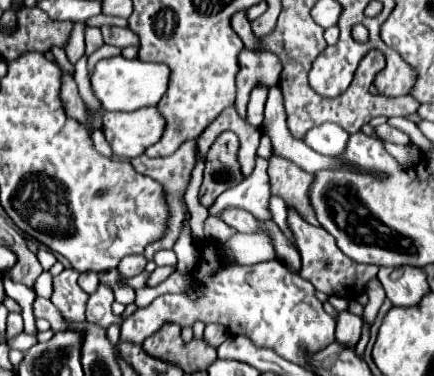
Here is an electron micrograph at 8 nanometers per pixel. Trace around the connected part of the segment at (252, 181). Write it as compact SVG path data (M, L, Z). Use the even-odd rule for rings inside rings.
M257 157L257 165L255 165L255 171L251 173L251 177L243 179L235 187L223 191L211 205L209 213L219 215L219 211L223 211L227 207L241 207L241 209L251 211L257 217L257 221L267 223L267 221L271 221L271 213L267 213L267 197L271 197L267 161L263 161L263 157Z

